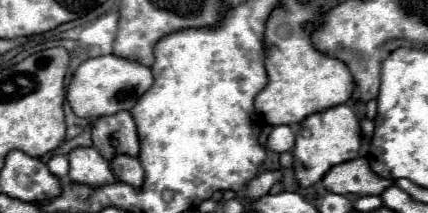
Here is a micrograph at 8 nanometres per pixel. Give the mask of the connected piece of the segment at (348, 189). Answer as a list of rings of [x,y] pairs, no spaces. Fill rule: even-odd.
[[[357,157],[353,161],[335,165],[323,177],[323,185],[331,193],[363,197],[363,195],[381,195],[381,191],[385,191],[391,185],[391,181],[375,175],[365,157]]]

